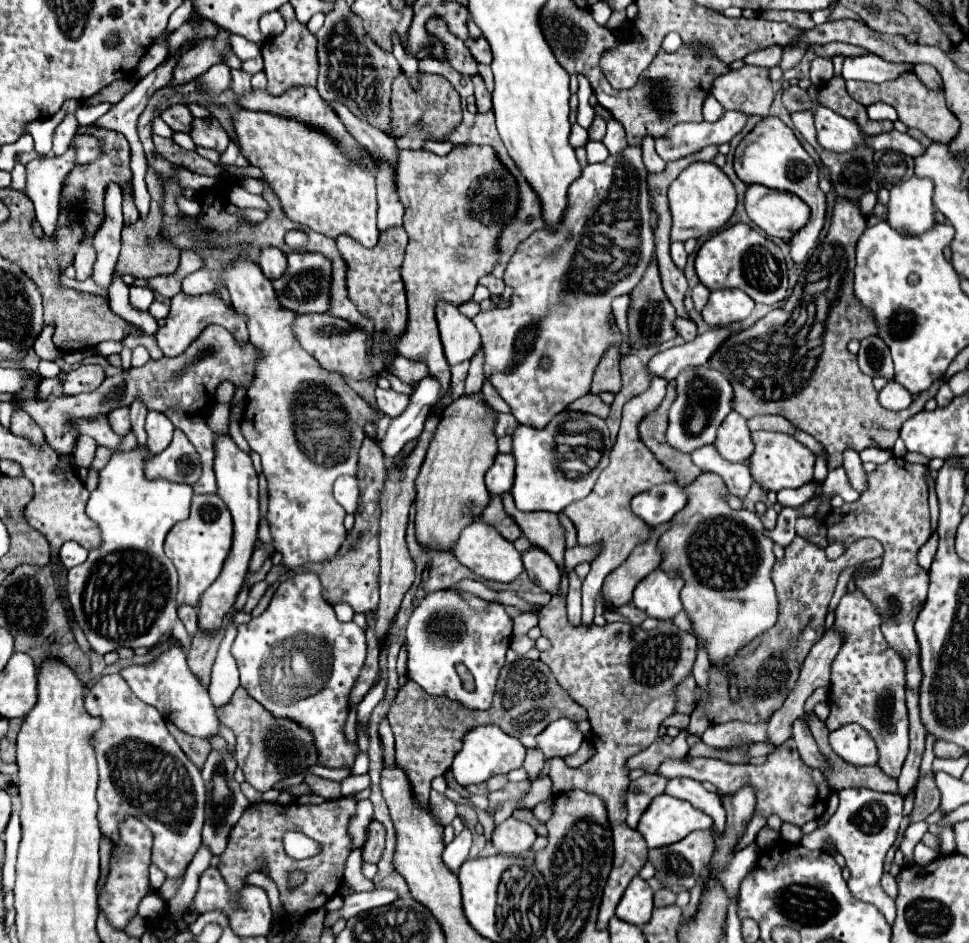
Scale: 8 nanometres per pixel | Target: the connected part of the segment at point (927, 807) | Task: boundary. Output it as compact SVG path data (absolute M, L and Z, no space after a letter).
M928 734L925 740L925 751L922 756L920 765L920 776L917 784L917 792L915 792L915 806L913 812L909 814L909 822L919 822L925 820L929 814L933 814L939 808L939 788L935 786L934 773L932 771L932 763L935 759L933 745L935 738Z

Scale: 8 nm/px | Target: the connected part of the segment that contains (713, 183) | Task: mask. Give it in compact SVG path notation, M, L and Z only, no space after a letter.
M713 162L691 164L671 182L667 190L667 198L673 218L671 242L685 242L689 238L701 238L713 234L731 218L737 206L737 194L731 180Z

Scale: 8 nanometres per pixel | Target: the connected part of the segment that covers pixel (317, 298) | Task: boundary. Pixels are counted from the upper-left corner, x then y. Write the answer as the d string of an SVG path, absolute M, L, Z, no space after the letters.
M295 250L287 254L289 266L285 274L277 280L273 280L273 288L277 294L279 304L285 310L291 312L301 312L301 314L311 314L311 312L327 312L331 308L331 260L319 252L303 252Z

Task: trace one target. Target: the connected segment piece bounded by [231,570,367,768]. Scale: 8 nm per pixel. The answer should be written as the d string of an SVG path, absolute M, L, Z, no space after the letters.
M301 572L301 574L295 574L293 578L281 582L281 586L277 588L277 592L273 594L271 598L271 604L269 608L257 616L257 618L251 618L247 624L239 624L237 626L237 638L233 642L233 648L231 648L231 654L237 662L237 668L239 668L239 674L241 674L241 686L247 690L247 694L251 698L255 698L259 704L263 704L269 712L273 712L275 716L285 716L285 718L291 718L291 720L297 720L301 726L309 728L315 736L315 746L319 750L319 762L327 768L339 768L339 766L347 766L351 768L353 766L353 760L359 752L357 746L351 746L345 736L343 736L343 726L345 726L345 720L347 720L347 714L349 714L349 692L357 680L357 672L361 670L361 664L365 662L365 650L367 650L367 644L365 644L365 634L363 630L355 624L355 622L339 622L335 612L333 612L333 606L327 604L321 596L321 582L319 582L319 576L315 572Z

